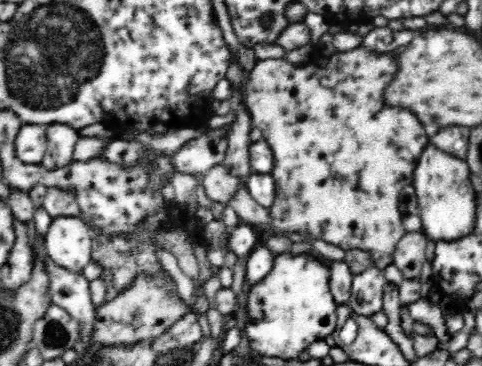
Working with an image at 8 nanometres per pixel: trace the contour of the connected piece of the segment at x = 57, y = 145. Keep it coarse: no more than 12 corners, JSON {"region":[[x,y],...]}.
{"region":[[67,124],[46,127],[42,164],[71,163],[80,136]]}

